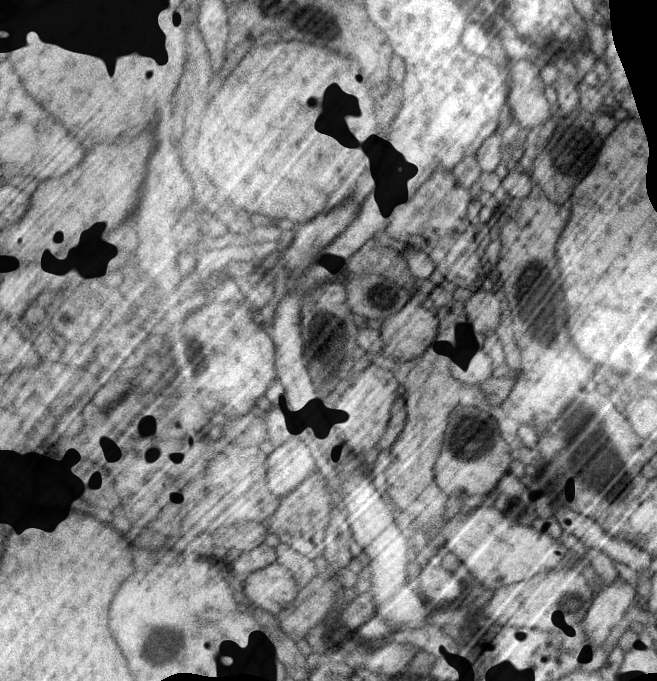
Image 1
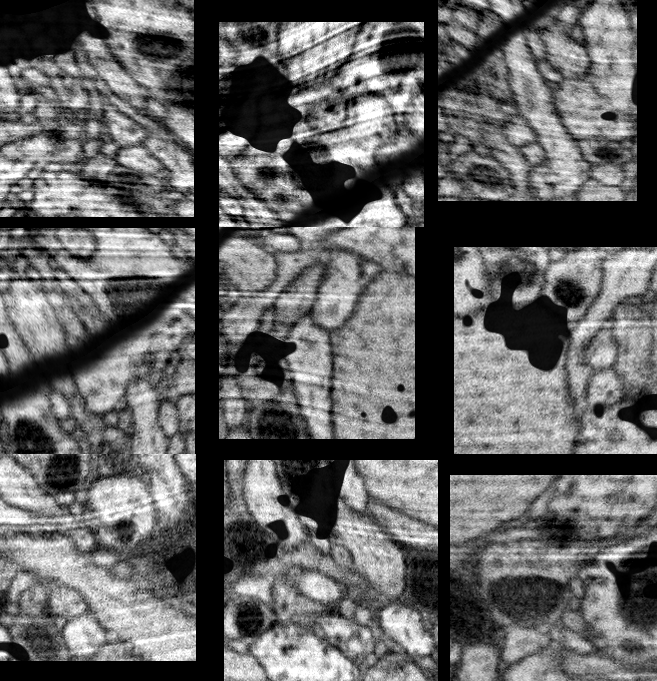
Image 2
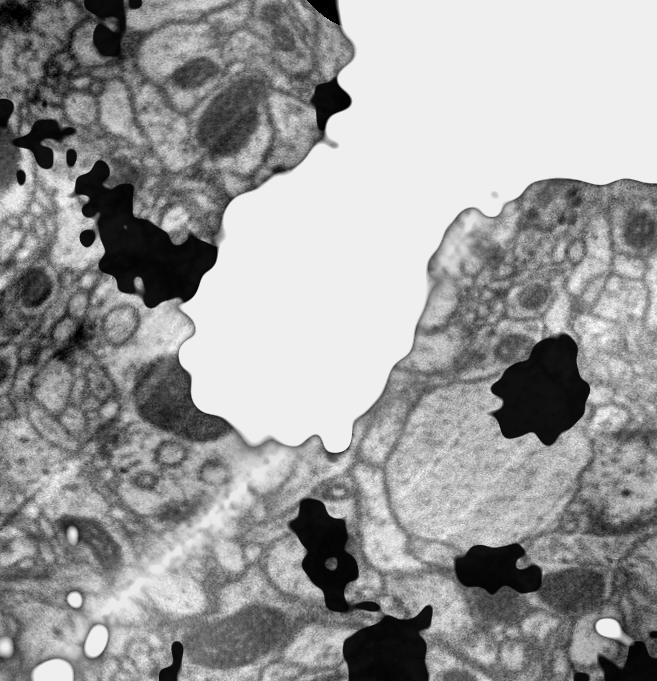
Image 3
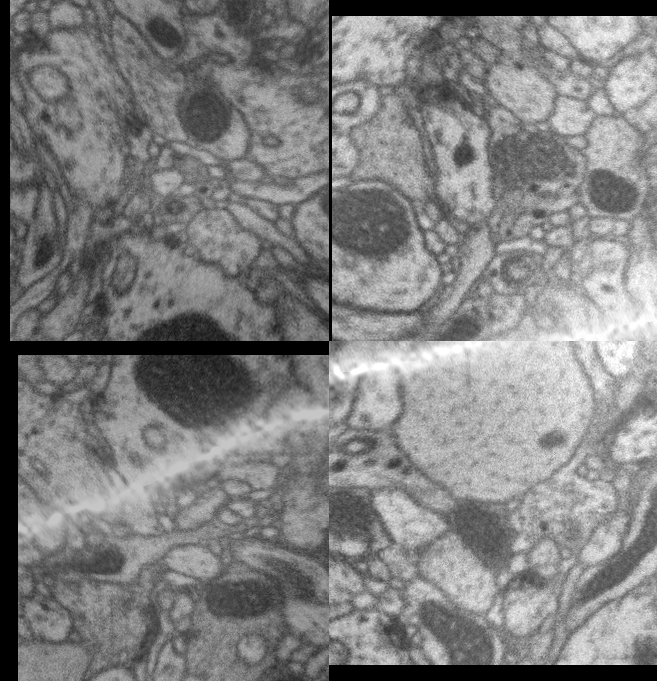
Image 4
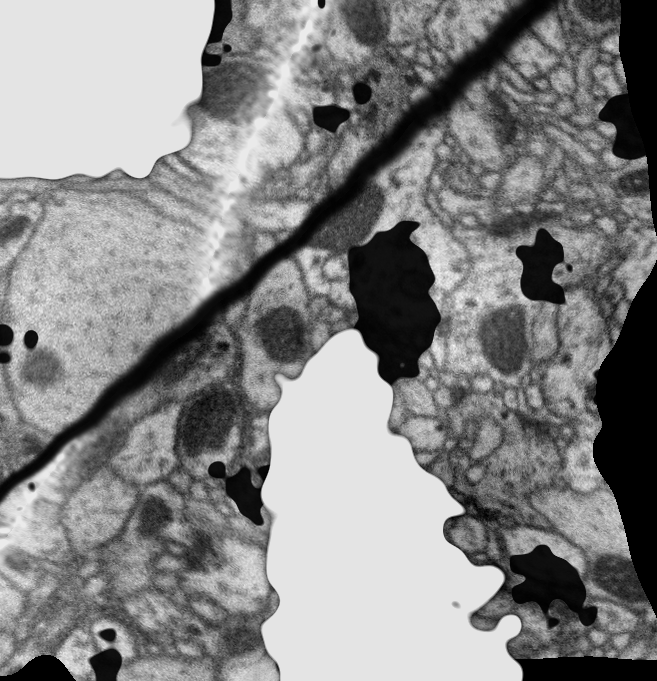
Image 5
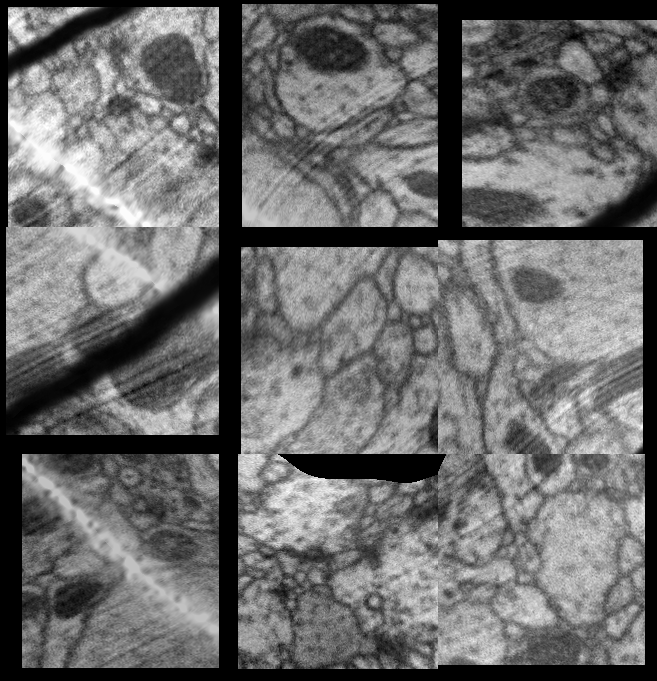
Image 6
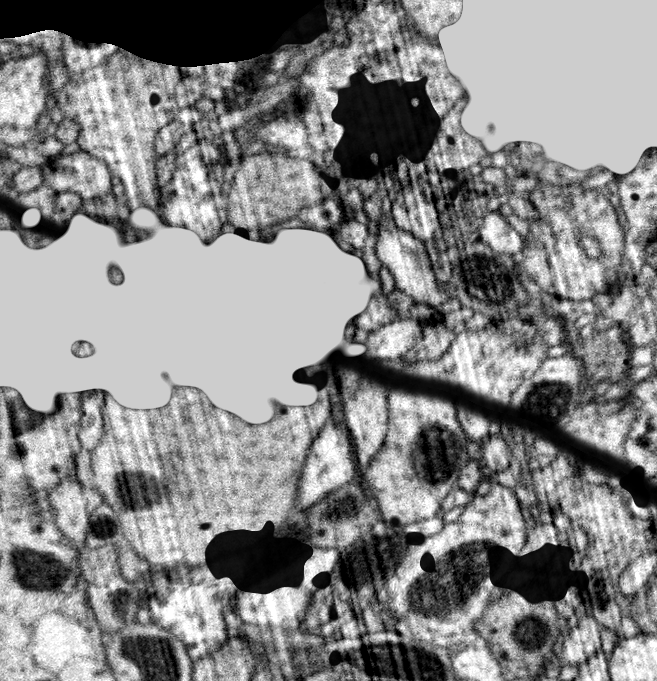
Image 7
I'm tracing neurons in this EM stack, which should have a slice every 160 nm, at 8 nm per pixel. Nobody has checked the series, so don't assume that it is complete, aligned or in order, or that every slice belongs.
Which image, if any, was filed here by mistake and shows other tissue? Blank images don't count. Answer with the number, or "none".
1

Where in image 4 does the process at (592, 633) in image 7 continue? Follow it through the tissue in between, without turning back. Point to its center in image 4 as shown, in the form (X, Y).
(169, 672)

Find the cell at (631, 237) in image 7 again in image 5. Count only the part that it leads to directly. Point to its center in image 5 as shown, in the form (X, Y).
(527, 56)

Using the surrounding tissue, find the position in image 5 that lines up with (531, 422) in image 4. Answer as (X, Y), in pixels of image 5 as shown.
(76, 344)

